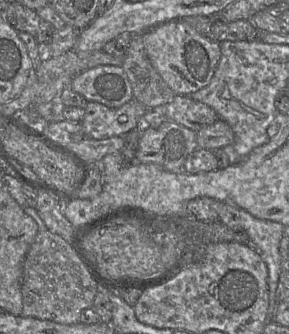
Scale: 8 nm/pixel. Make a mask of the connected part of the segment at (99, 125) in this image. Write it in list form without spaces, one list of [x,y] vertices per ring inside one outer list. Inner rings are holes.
[[[134,97],[116,108],[88,101],[80,121],[84,137],[105,139],[125,135],[142,123],[146,108]]]

